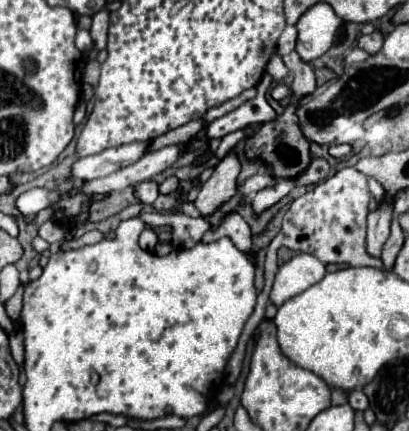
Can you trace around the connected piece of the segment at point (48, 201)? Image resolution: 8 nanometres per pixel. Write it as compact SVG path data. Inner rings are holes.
M28 189L16 199L16 209L26 223L32 223L36 215L46 207L56 207L60 201L60 191L56 189Z

